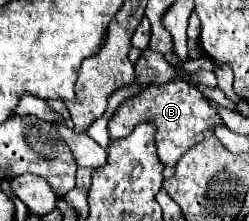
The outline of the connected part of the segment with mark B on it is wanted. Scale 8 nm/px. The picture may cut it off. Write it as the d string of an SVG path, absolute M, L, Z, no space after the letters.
M170 81L164 85L148 85L138 95L126 99L108 123L110 139L118 139L122 135L130 135L138 123L152 123L156 127L156 149L162 165L174 167L184 151L192 145L206 139L206 135L214 133L216 127L216 111L208 105L206 97L186 81Z

